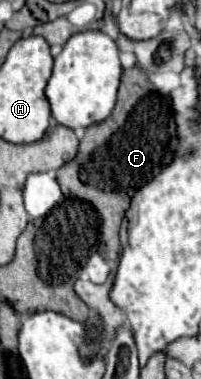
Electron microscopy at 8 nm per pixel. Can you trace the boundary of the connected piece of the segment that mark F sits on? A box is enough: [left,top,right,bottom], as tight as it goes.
[57,66,177,260]

